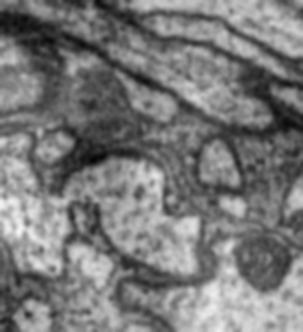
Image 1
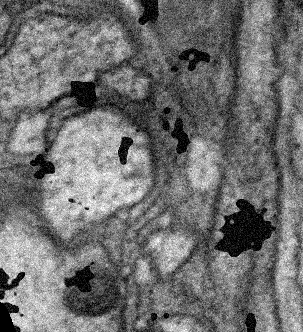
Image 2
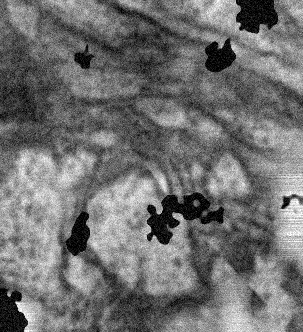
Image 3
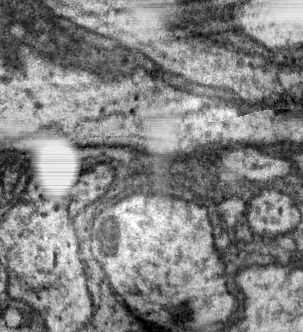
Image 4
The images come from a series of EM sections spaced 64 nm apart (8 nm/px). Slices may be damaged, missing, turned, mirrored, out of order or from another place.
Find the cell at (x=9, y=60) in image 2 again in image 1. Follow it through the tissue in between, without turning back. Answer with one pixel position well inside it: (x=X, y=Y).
(x=31, y=208)

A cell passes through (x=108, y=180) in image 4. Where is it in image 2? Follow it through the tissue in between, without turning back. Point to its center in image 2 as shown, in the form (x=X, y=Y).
(x=133, y=84)

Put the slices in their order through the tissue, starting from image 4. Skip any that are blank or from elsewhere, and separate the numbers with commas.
4, 3, 2, 1

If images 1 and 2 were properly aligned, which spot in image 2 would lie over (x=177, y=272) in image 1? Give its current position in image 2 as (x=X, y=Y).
(x=47, y=208)

